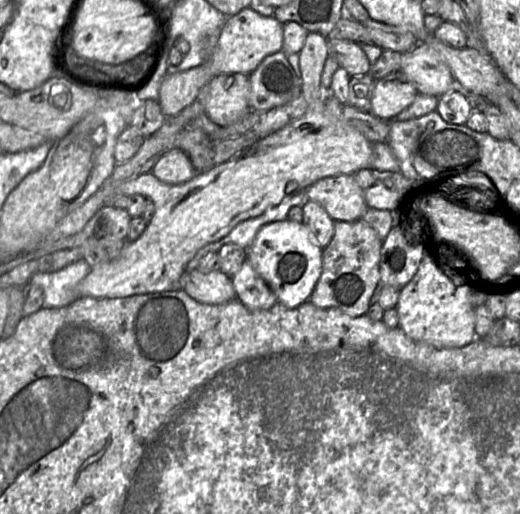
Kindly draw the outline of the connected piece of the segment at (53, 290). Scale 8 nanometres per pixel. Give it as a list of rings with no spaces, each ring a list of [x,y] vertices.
[[[80,259],[55,272],[36,273],[29,283],[42,288],[42,308],[65,307],[77,300],[76,287],[90,270],[88,263]]]

